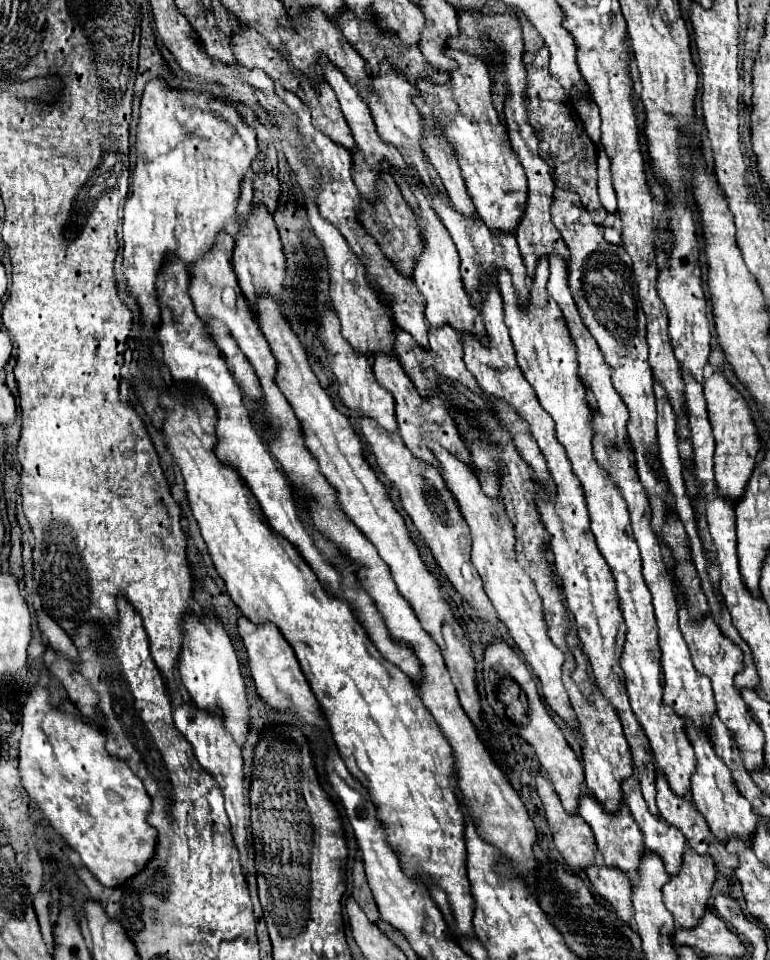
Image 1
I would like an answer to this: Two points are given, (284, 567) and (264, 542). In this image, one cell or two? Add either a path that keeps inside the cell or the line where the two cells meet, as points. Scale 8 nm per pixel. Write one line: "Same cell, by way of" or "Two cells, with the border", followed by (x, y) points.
Same cell, by way of (271, 557)

